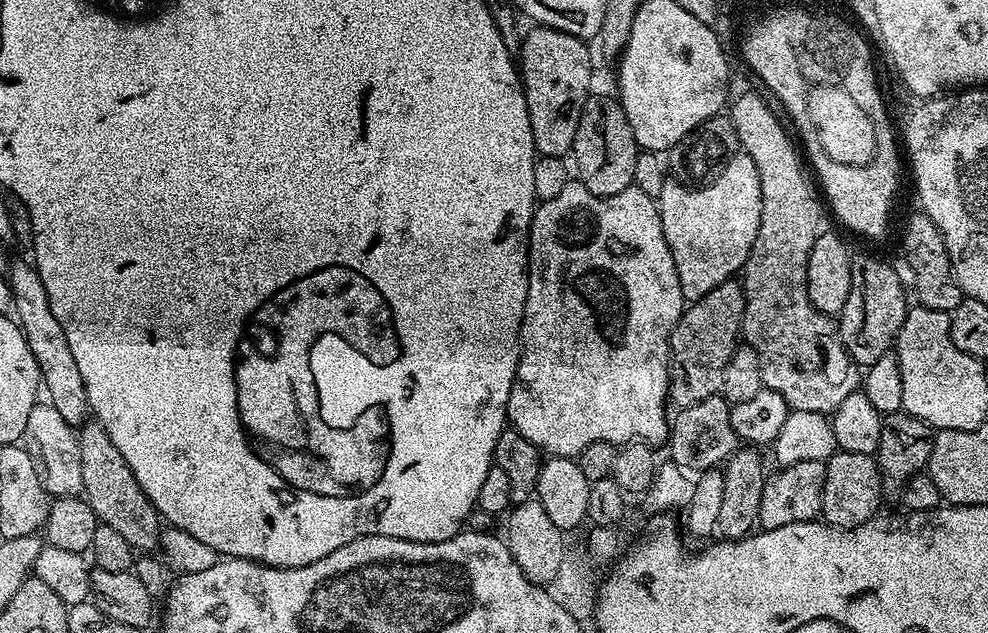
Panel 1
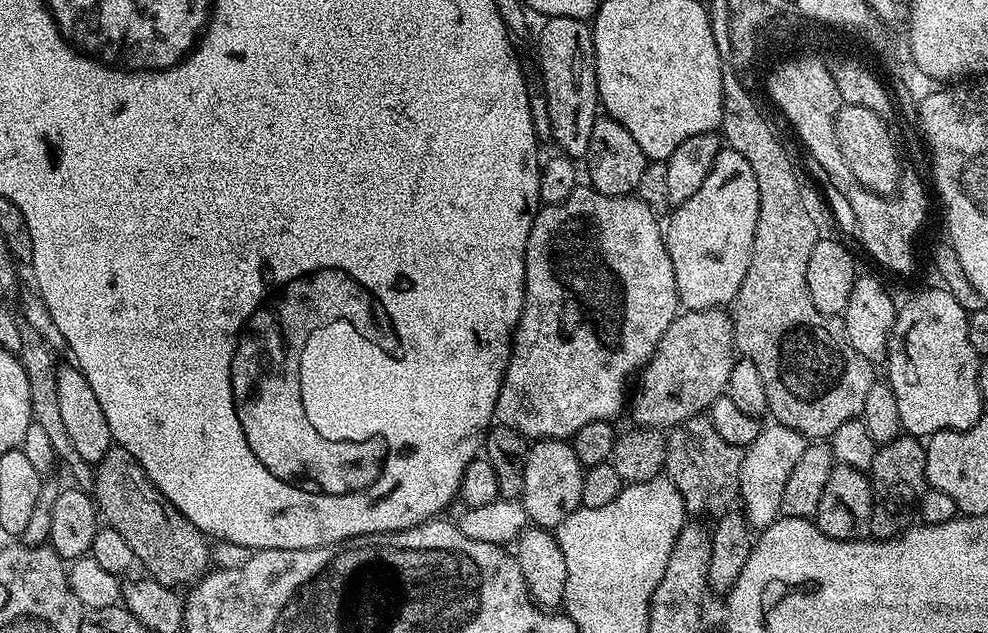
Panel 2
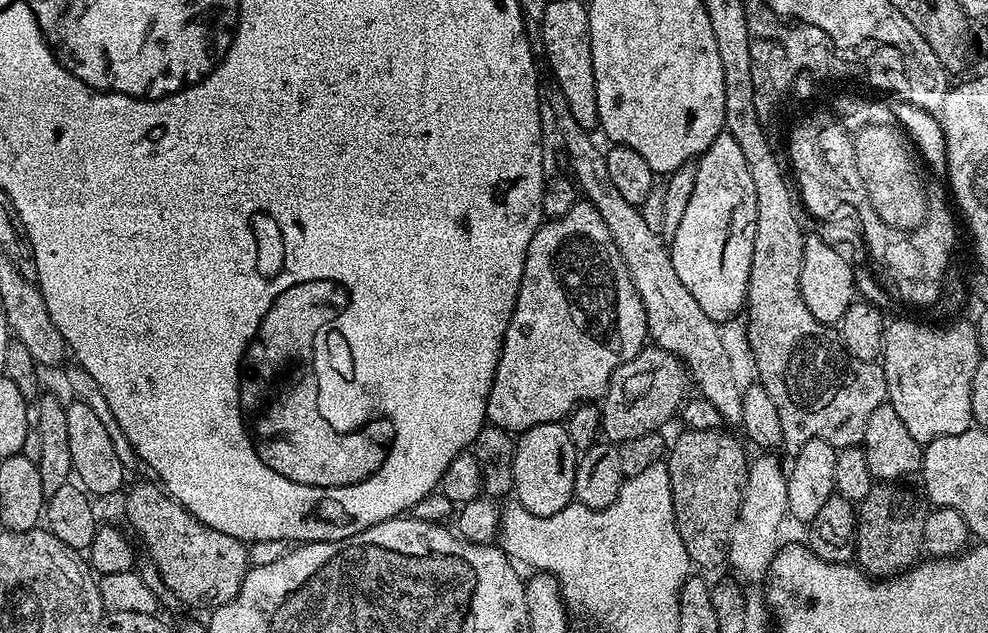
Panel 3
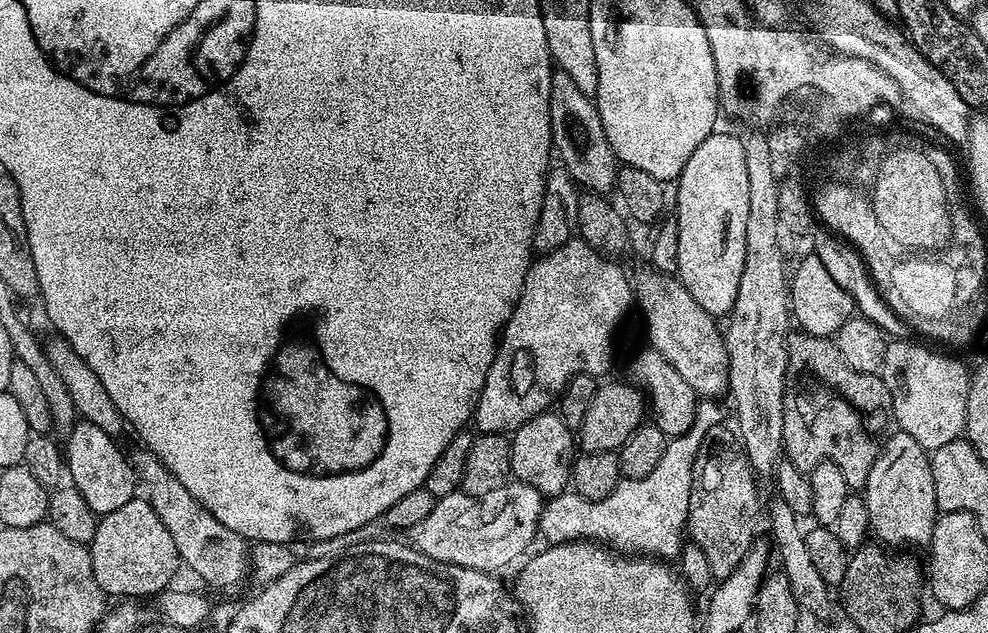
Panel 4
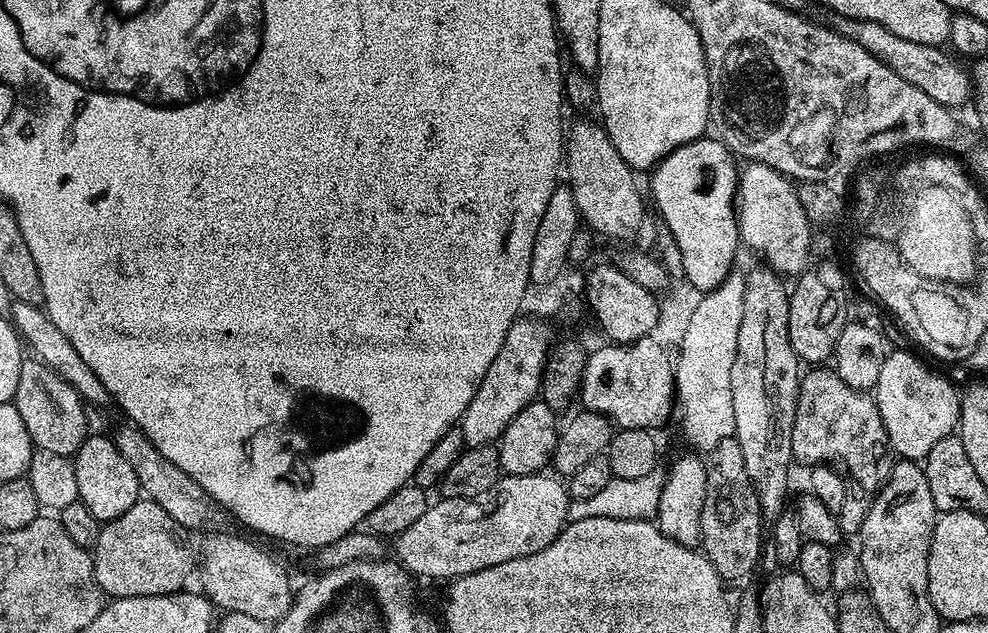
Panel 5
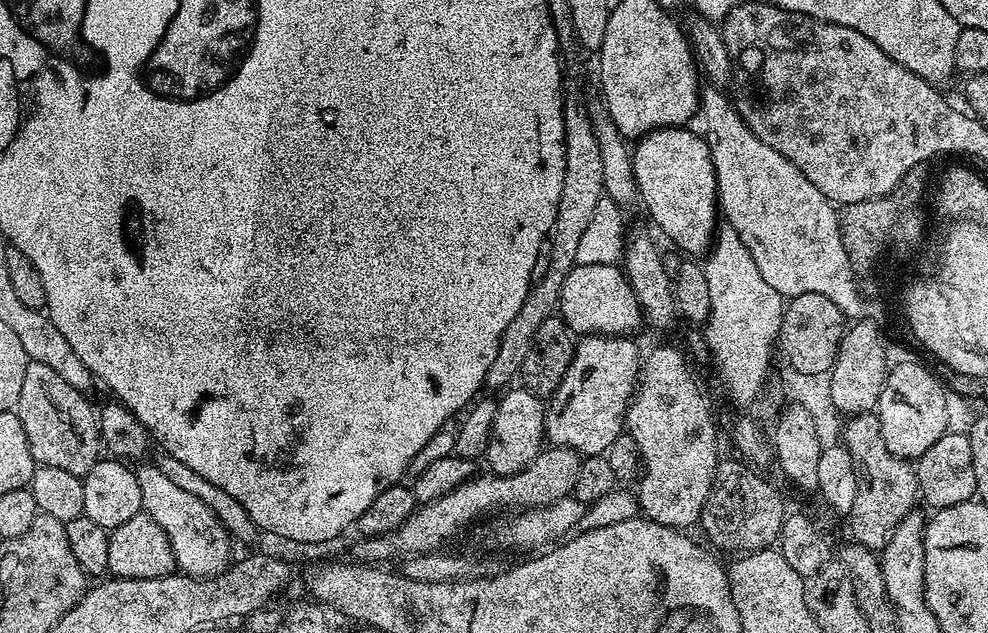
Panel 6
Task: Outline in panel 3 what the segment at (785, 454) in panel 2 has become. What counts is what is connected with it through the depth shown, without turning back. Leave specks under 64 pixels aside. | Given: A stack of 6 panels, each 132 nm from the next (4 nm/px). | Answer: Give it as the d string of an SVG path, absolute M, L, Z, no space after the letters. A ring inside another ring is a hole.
M760 454L748 466L748 477L744 487L744 497L734 530L730 530L727 563L737 572L739 579L763 581L768 575L772 560L781 547L780 527L788 516L786 486L788 474L785 465L780 465L776 454Z

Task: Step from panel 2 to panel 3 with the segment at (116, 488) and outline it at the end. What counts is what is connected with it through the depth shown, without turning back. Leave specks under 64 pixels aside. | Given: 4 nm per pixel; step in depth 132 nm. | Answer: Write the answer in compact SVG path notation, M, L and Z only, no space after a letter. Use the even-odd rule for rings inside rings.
M151 483L127 489L124 512L128 515L129 526L140 535L161 582L192 608L215 610L233 600L250 567L245 541L207 528L172 499L159 483Z

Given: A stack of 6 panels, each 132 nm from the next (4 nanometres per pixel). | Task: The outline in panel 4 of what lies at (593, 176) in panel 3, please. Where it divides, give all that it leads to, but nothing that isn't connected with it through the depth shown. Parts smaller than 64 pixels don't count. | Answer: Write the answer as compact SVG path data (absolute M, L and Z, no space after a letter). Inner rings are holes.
M646 268L634 278L634 300L646 324L647 343L677 370L699 397L720 398L728 389L729 356L717 321L669 273Z

